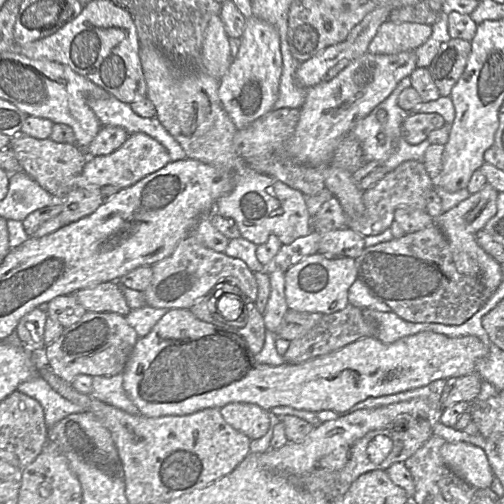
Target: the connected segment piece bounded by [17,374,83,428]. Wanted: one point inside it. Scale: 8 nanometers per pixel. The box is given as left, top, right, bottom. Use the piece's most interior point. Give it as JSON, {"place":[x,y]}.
{"place":[56,407]}

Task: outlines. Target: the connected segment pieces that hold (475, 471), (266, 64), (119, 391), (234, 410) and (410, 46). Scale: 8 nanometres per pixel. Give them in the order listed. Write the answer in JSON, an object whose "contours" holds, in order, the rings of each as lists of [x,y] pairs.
{"contours":[[[[445,442],[440,449],[444,463],[475,488],[490,488],[494,473],[485,451],[467,442]]],[[[251,16],[241,36],[241,46],[227,74],[220,80],[219,99],[237,129],[246,127],[272,110],[277,100],[283,59],[280,37],[270,23]]],[[[123,375],[93,376],[90,395],[103,403],[117,407],[130,414],[137,414],[138,409],[123,388]]],[[[232,402],[220,408],[225,421],[251,440],[262,437],[270,426],[271,412],[262,407],[243,402]]],[[[386,21],[370,42],[368,52],[389,55],[415,51],[428,40],[432,30],[432,26],[426,24]]]]}

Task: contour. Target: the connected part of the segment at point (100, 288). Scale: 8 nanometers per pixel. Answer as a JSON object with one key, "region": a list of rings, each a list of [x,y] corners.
{"region":[[[118,281],[101,283],[71,295],[89,312],[113,312],[126,317],[131,310]]]}

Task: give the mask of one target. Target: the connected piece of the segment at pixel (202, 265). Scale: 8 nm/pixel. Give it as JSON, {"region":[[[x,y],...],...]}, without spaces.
{"region":[[[188,236],[181,241],[170,256],[153,264],[151,268],[152,281],[143,292],[146,305],[150,307],[166,310],[190,309],[218,283],[237,286],[251,301],[257,299],[258,286],[255,274],[244,261],[216,252],[204,246],[193,236]]]}

